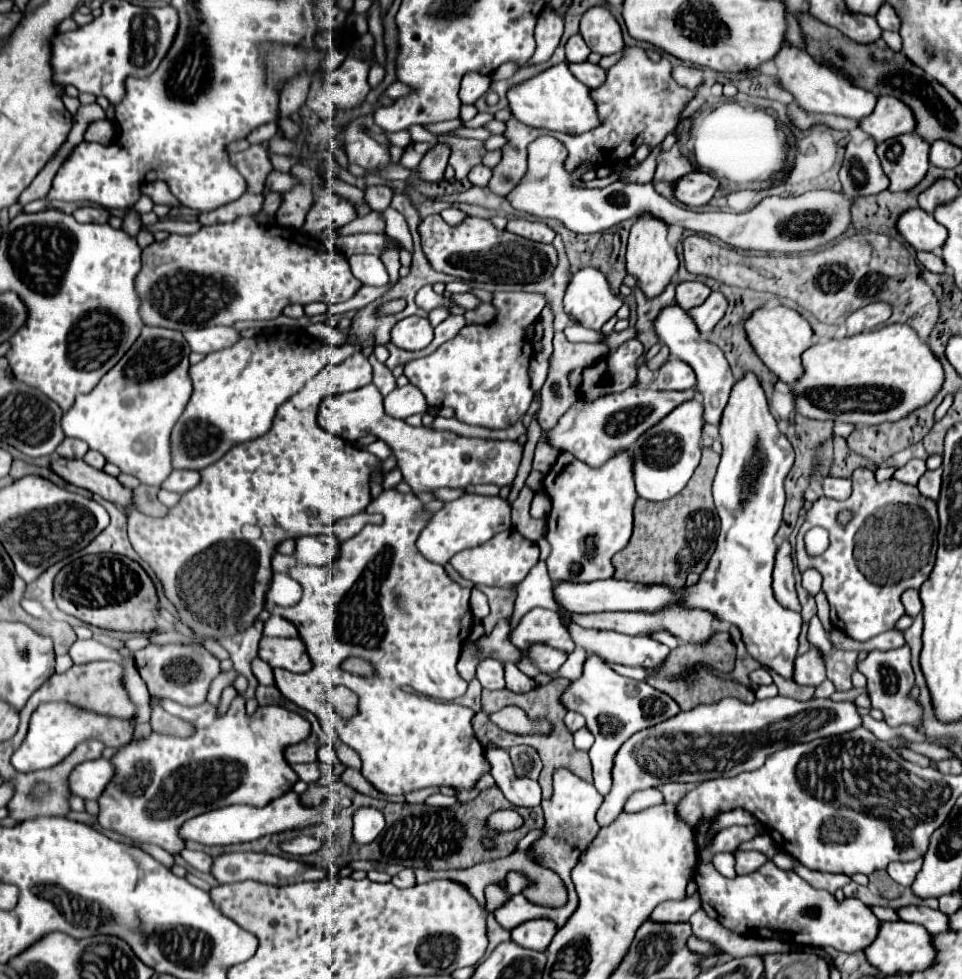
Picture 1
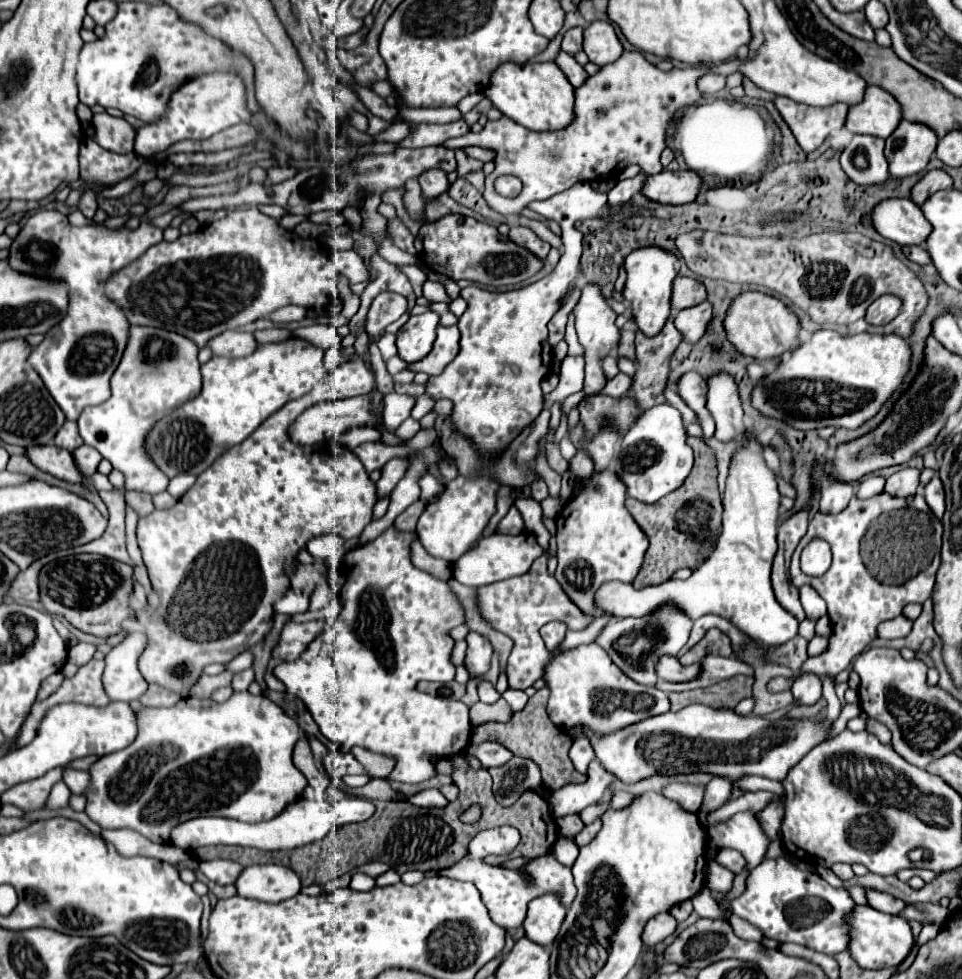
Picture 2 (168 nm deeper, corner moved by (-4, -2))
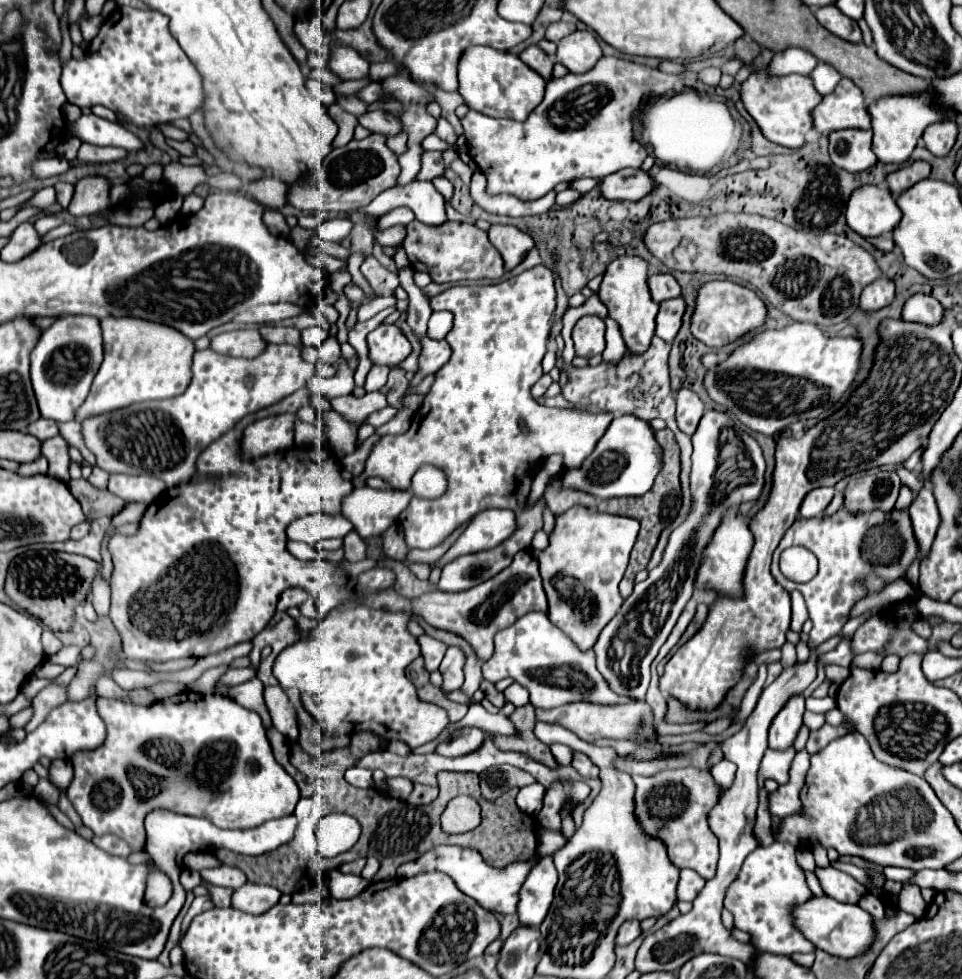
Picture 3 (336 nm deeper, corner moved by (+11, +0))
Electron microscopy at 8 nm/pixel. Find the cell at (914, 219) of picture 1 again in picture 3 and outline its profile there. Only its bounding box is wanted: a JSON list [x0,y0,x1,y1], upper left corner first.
[846,186,902,238]

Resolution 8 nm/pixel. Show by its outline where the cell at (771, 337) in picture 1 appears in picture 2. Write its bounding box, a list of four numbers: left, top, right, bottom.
[723,290,799,360]

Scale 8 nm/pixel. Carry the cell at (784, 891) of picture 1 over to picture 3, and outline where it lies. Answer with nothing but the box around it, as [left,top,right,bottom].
[724,844,816,956]

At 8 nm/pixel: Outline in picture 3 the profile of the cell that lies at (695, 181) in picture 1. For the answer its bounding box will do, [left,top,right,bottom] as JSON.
[602,168,656,200]

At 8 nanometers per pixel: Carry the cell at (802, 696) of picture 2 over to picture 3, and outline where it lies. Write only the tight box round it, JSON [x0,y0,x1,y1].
[768,694,804,750]

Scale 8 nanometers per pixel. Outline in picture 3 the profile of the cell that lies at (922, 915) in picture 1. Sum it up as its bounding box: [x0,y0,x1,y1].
[816,866,868,904]

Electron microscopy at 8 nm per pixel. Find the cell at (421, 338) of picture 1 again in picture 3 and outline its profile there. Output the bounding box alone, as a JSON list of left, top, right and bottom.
[368,324,412,366]

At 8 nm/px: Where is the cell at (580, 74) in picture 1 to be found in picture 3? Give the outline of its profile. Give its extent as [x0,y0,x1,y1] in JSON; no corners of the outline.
[520,46,554,80]

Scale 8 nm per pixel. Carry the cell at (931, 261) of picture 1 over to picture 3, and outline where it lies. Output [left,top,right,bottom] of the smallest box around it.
[868,234,894,252]

